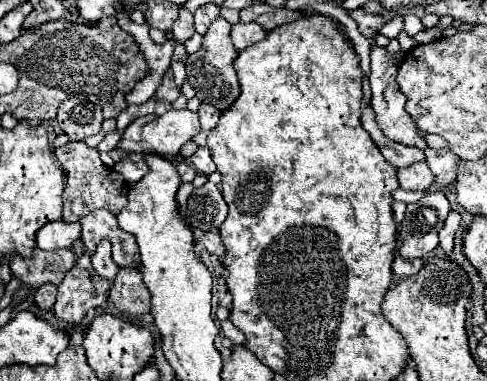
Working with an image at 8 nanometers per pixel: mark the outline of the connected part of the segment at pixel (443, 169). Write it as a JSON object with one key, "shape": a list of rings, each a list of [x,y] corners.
{"shape":[[[426,148],[424,152],[426,152],[426,164],[430,166],[430,172],[434,174],[434,184],[438,188],[446,188],[448,184],[454,184],[458,176],[456,164],[460,162],[460,158],[452,154],[450,150]]]}

